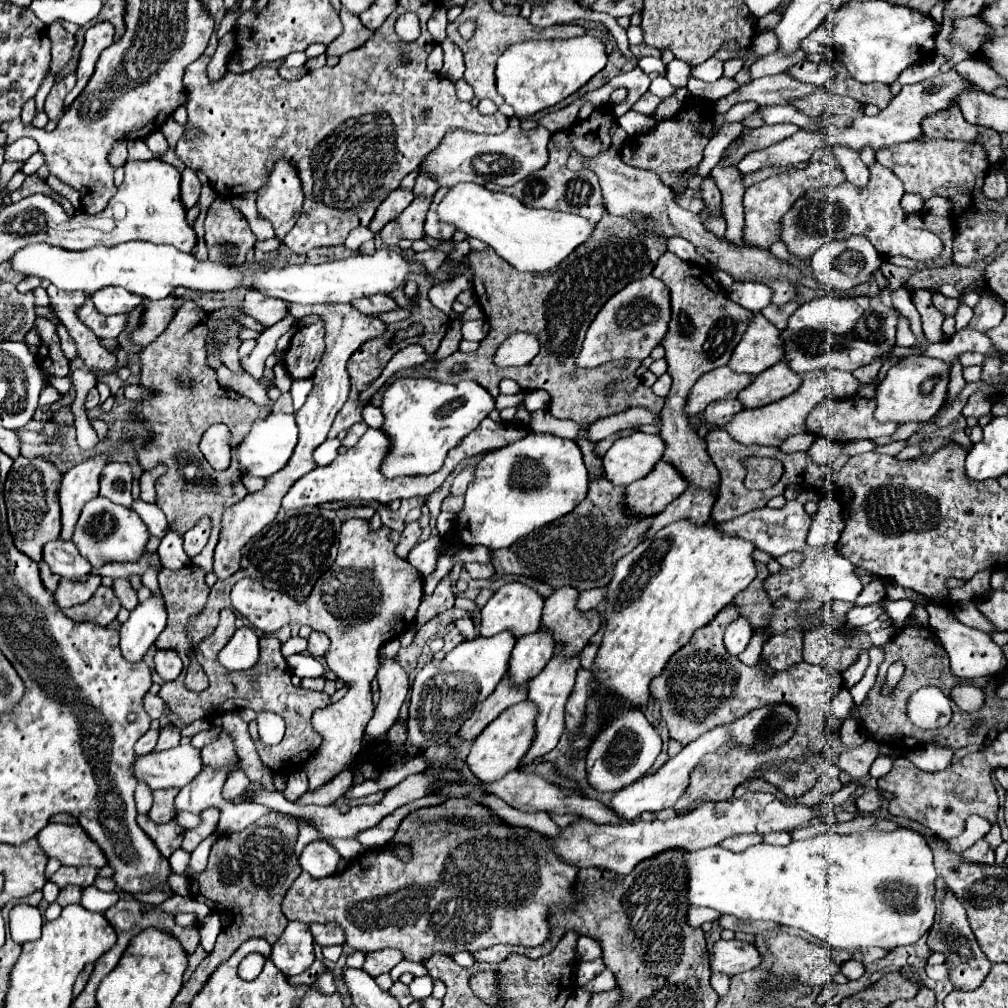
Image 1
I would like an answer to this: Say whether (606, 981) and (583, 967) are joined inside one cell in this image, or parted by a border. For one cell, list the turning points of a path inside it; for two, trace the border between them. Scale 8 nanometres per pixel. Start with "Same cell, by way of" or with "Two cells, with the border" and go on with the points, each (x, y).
Two cells, with the border (584, 987), (585, 985), (588, 985), (594, 978), (596, 978), (598, 974), (601, 974), (605, 967)

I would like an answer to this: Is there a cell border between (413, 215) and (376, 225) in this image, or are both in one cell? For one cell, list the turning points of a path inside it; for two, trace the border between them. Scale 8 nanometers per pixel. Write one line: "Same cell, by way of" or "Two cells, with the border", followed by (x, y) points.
Two cells, with the border (379, 234), (380, 230), (388, 222), (400, 216), (415, 197)

